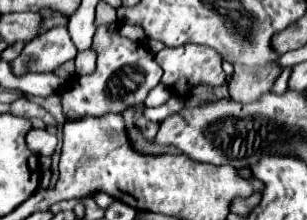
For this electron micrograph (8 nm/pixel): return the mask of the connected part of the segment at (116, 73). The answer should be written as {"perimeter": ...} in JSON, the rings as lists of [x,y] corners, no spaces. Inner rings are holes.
{"perimeter":[[[104,24],[96,28],[92,48],[96,50],[96,72],[92,76],[74,76],[68,90],[62,94],[62,104],[68,118],[124,112],[126,108],[144,102],[148,92],[160,84],[162,68],[142,42],[132,42],[120,36],[118,30],[110,30],[110,26]]]}

